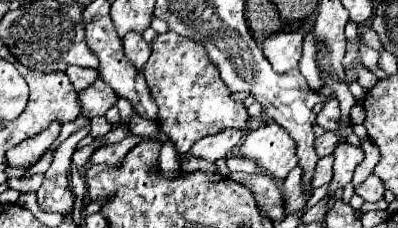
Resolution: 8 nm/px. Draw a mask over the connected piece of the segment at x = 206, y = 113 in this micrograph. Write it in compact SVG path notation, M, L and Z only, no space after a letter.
M168 31L158 35L150 47L152 55L144 65L146 85L158 105L158 125L174 141L178 153L190 151L190 147L206 135L220 133L226 127L244 129L248 125L246 105L230 97L230 89L220 79L216 63L210 61L200 43Z

